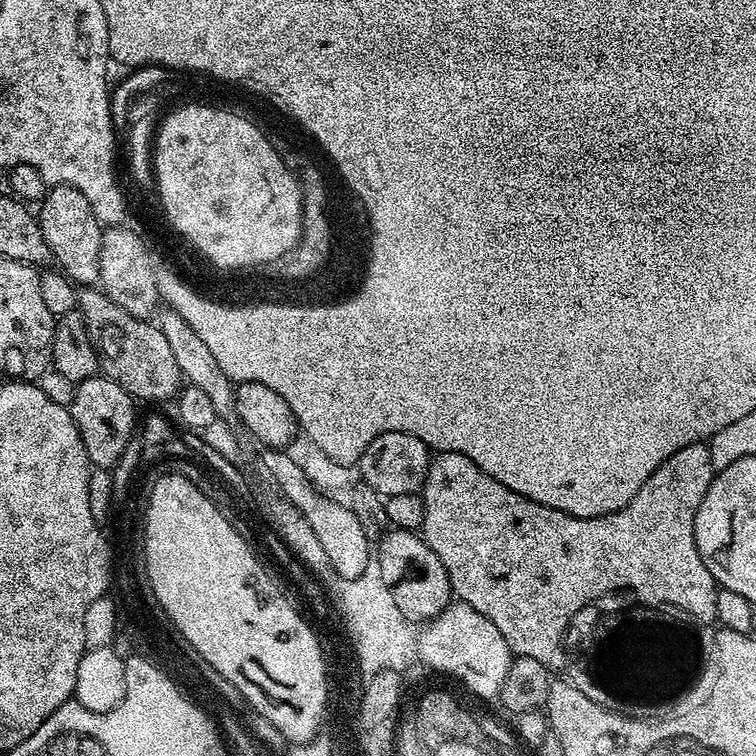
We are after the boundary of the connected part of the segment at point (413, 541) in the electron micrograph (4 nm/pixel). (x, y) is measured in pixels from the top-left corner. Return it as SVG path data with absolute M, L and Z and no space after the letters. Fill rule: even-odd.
M392 528L385 532L375 545L374 564L375 567L376 564L380 567L380 576L384 579L380 579L383 587L405 621L431 622L453 599L446 566L442 566L438 554L430 550L423 535L407 532L401 528Z

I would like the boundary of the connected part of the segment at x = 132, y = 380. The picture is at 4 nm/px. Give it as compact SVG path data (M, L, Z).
M84 286L78 292L78 311L84 315L86 330L100 357L103 375L118 382L137 401L175 397L182 388L182 375L166 335L151 319L126 314L105 292L96 286Z

